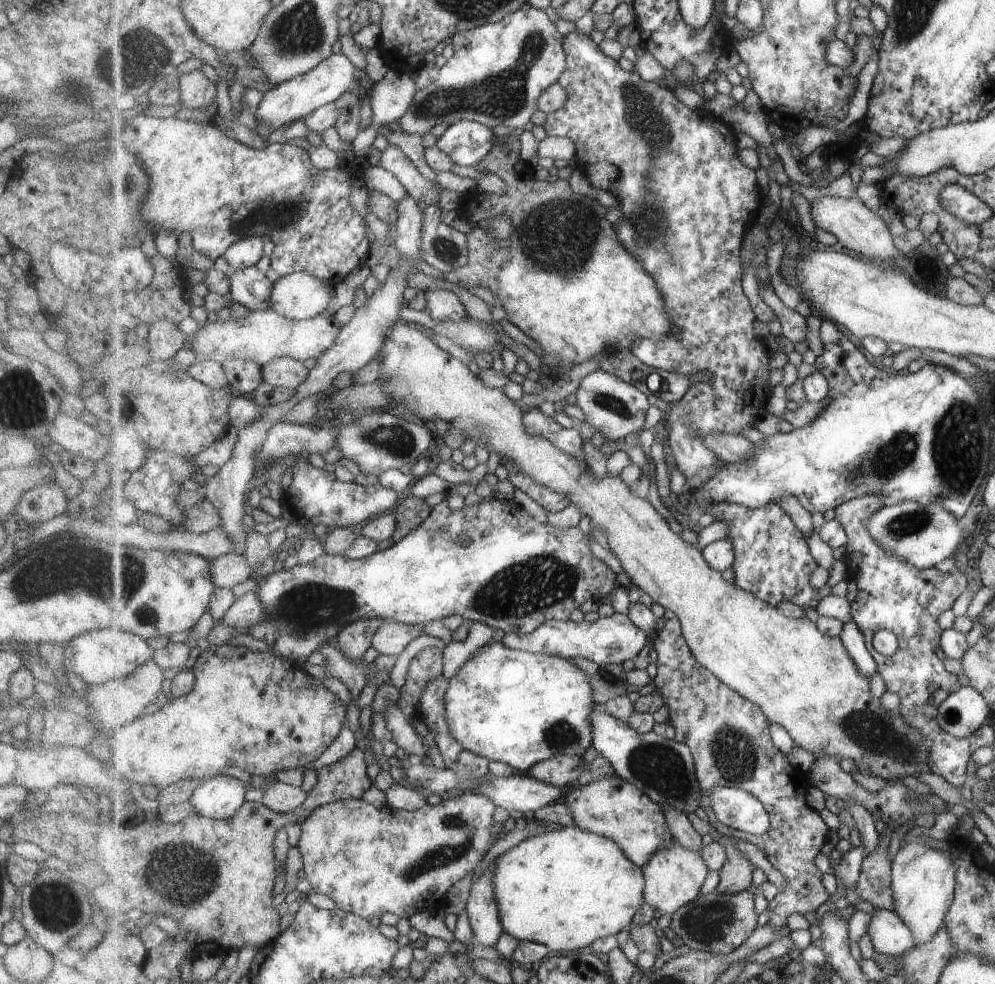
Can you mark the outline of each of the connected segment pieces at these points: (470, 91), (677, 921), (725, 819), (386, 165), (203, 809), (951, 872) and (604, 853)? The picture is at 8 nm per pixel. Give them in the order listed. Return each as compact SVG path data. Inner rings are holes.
M528 3L497 24L487 24L454 34L451 44L454 55L433 75L431 84L417 91L409 112L397 120L401 128L409 134L424 135L441 122L456 123L462 120L480 122L489 128L523 128L539 110L537 102L541 92L553 86L565 72L567 55L564 37L555 28L545 9L539 10Z
M750 889L735 894L712 892L701 895L695 902L677 910L671 917L669 927L693 951L726 955L753 936L753 932L760 926L757 924L758 916Z
M713 786L707 787L707 798L722 824L757 836L769 832L770 814L754 794L740 788Z
M390 144L381 152L380 166L402 183L415 202L423 201L426 207L438 204L439 194L445 188L441 188L438 182L431 182L431 178L425 178L425 174L399 146Z
M215 775L205 780L190 802L196 812L214 819L231 819L246 803L249 785L229 775Z
M911 842L898 851L892 862L895 912L915 934L918 945L935 938L935 934L944 927L947 913L953 904L957 888L957 868L951 860L945 851L935 850L925 842Z
M578 825L563 827L561 830L550 832L546 830L544 832L535 831L529 838L497 856L495 864L497 864L497 868L495 868L495 874L493 874L493 888L495 888L495 898L497 898L497 904L499 904L501 922L505 932L509 932L511 936L515 936L519 941L544 944L557 953L581 950L590 947L593 942L600 938L617 936L616 934L628 928L629 924L633 922L633 918L637 916L637 912L641 910L641 906L644 905L646 880L642 868L629 860L628 855L625 854L624 850L621 850L621 846L613 838L583 830Z

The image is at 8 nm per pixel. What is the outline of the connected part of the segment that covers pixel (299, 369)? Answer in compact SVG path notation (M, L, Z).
M281 357L262 367L263 380L273 388L297 388L305 382L310 370L302 361L291 357Z

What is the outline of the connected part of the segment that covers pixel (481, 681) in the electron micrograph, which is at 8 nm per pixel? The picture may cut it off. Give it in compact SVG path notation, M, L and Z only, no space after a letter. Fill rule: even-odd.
M501 641L481 650L470 658L450 678L446 692L447 720L453 738L465 750L511 765L517 771L529 770L558 755L583 756L593 746L591 714L597 708L591 680L585 670L572 659L544 654L533 654L521 649L507 648Z

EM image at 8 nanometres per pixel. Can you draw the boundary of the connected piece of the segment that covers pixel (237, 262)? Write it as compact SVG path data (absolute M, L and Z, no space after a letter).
M249 236L249 238L243 238L235 244L231 244L227 248L223 258L229 264L230 269L243 270L251 266L255 266L265 252L263 252L263 246L265 246L265 238L261 236Z

